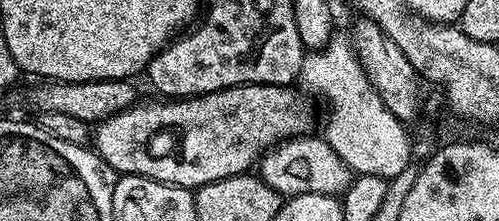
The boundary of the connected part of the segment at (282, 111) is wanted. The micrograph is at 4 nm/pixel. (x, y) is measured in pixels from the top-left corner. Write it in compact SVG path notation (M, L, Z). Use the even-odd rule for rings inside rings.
M246 83L240 87L230 87L229 89L221 89L213 93L205 93L204 95L192 95L190 99L168 98L163 103L143 103L136 102L135 106L125 109L121 113L117 113L108 119L102 119L93 131L93 147L103 160L113 168L119 175L140 175L146 179L156 179L162 183L172 183L178 187L186 187L188 189L198 189L209 185L213 181L221 181L228 179L234 175L248 174L258 164L259 160L267 154L271 148L276 147L284 139L293 139L303 137L308 134L307 131L311 127L311 115L307 112L307 103L304 92L296 89L294 86L274 87L273 85L265 85L264 83Z

